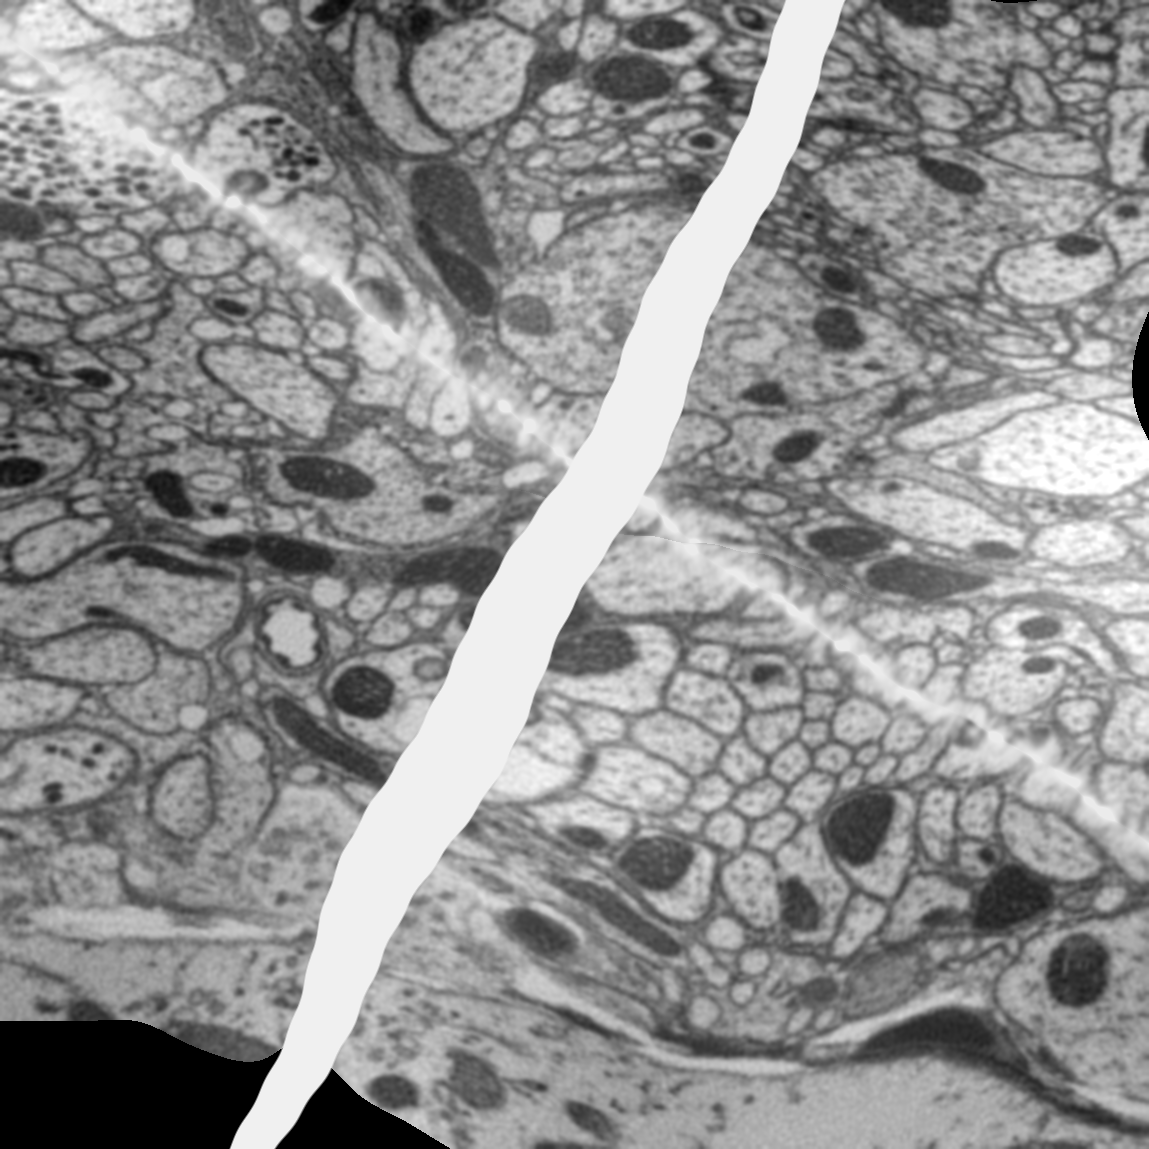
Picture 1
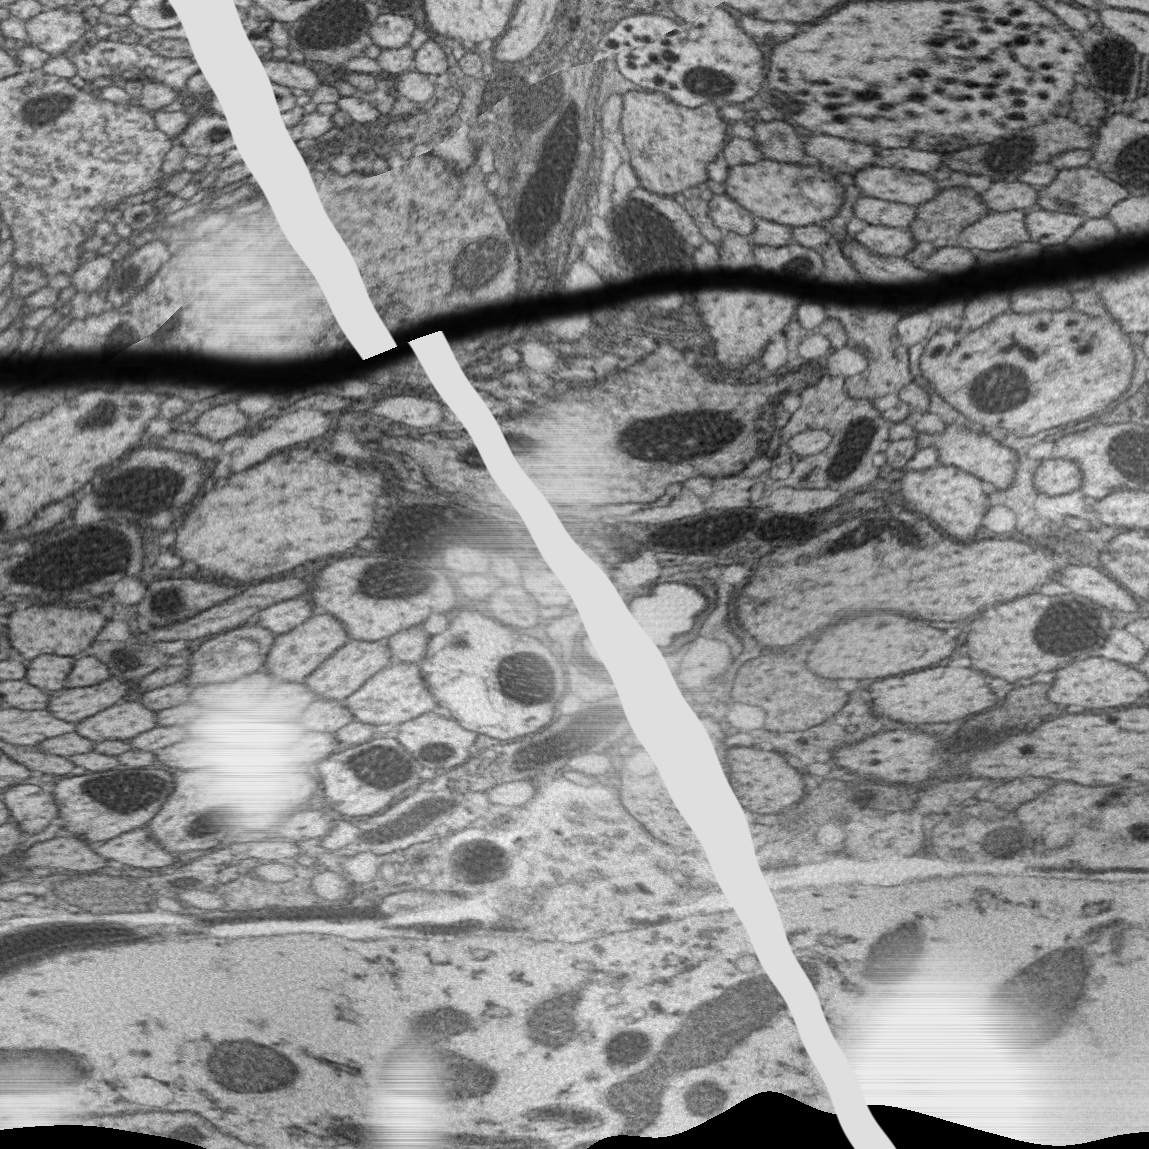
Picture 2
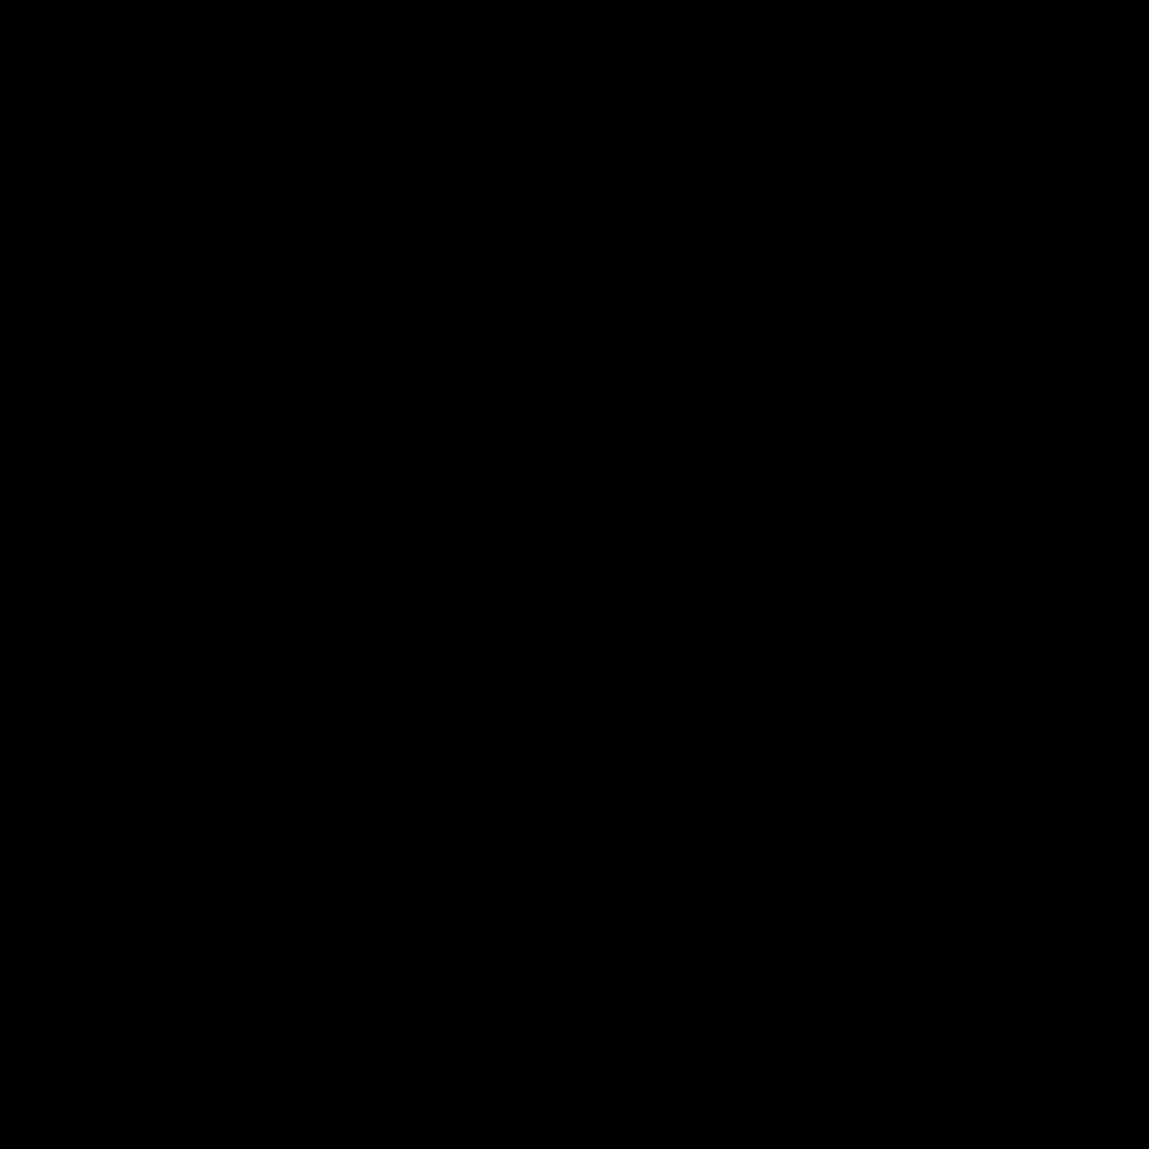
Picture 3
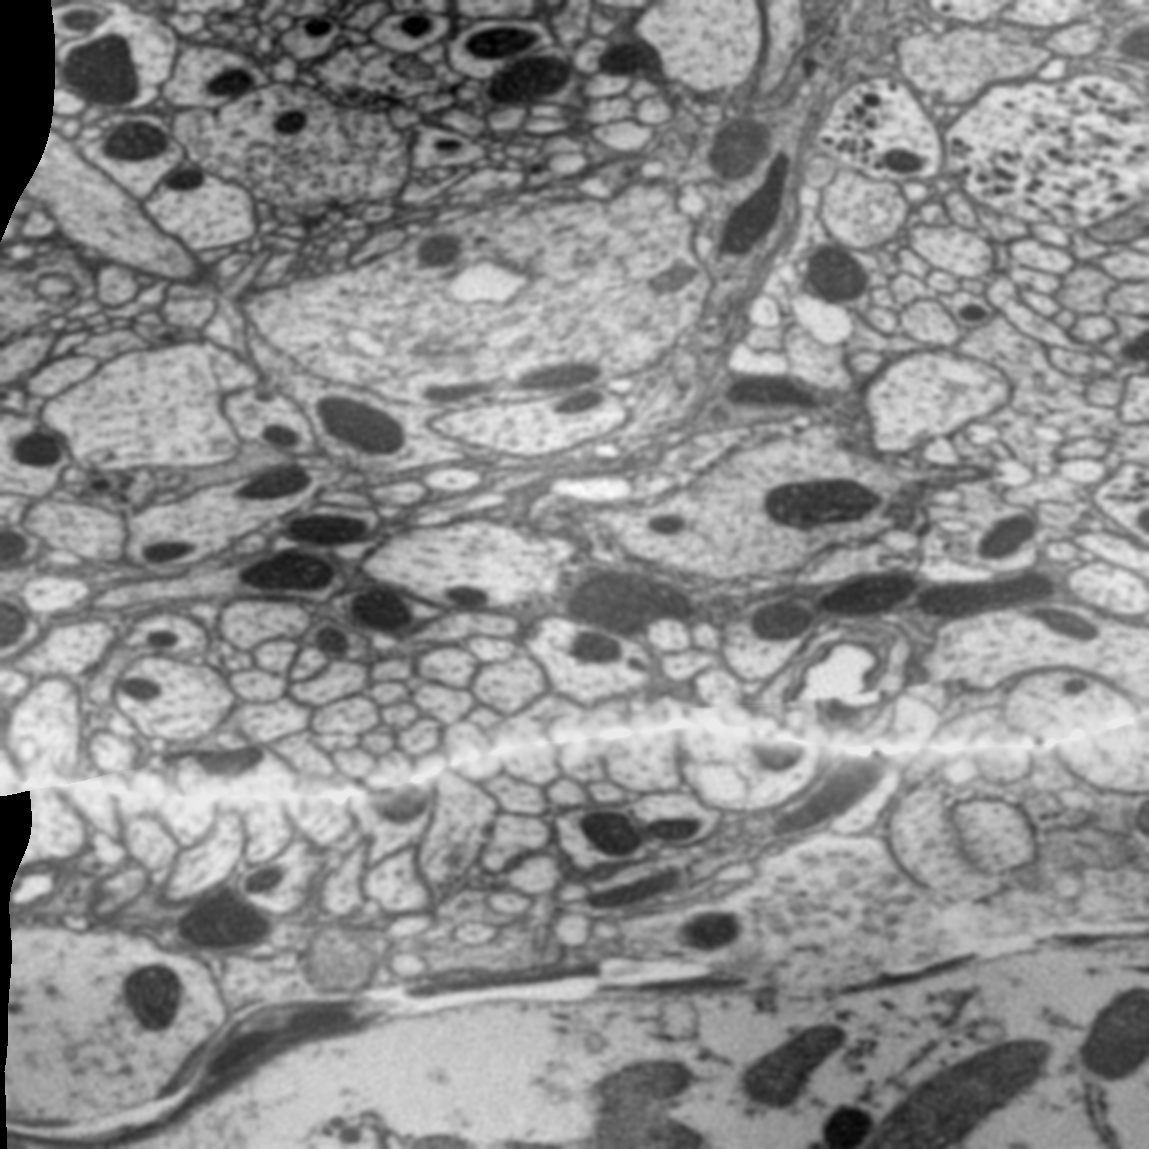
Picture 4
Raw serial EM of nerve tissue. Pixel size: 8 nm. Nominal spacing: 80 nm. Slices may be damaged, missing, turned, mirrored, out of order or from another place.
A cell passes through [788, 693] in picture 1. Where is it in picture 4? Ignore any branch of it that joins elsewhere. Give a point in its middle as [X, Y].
[453, 666]

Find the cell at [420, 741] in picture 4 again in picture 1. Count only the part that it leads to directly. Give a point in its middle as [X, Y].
[832, 758]

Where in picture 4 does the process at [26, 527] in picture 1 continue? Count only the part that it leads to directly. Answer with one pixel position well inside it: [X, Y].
[1110, 546]

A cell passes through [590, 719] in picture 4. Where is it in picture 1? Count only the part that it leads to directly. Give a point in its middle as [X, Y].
[693, 751]

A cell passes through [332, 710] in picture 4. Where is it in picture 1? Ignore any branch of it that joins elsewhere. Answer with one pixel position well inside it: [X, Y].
[854, 721]

